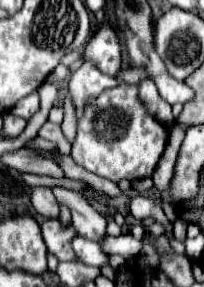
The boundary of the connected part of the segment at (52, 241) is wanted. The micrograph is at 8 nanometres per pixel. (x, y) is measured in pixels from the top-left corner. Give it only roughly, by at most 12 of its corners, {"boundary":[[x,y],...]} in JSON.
{"boundary":[[47,218],[41,224],[47,250],[59,262],[79,260],[71,248],[77,230]]}

